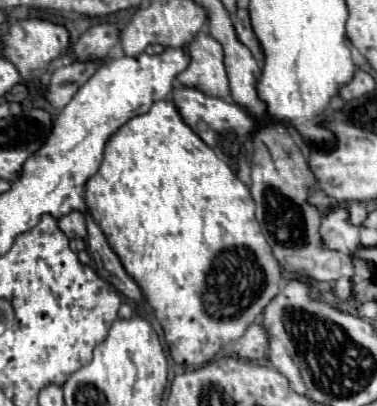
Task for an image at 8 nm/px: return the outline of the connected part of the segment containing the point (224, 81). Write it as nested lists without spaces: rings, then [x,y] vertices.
[[[196,34],[194,40],[186,46],[186,52],[190,56],[190,62],[186,66],[186,70],[182,70],[176,78],[190,88],[198,88],[200,92],[208,94],[208,96],[216,96],[216,98],[228,98],[230,96],[230,86],[228,86],[228,76],[224,70],[224,54],[222,54],[222,46],[208,34]]]

